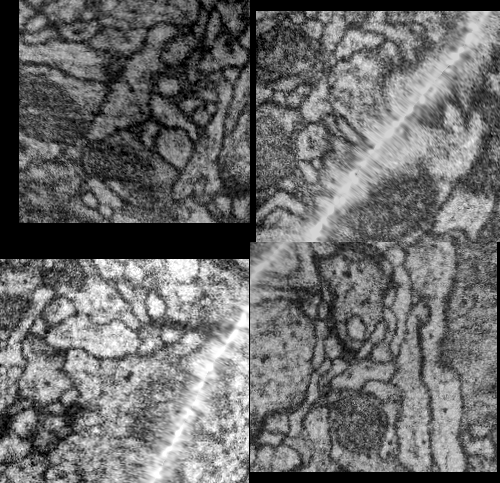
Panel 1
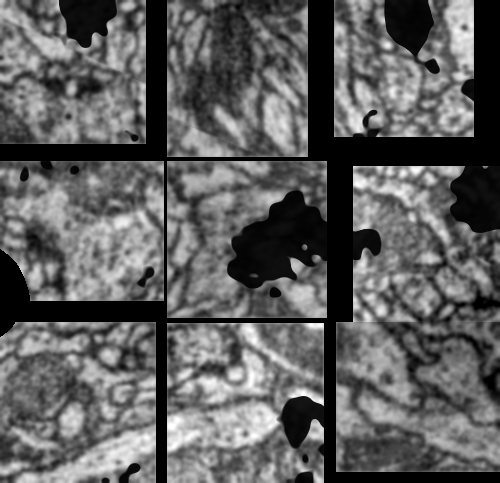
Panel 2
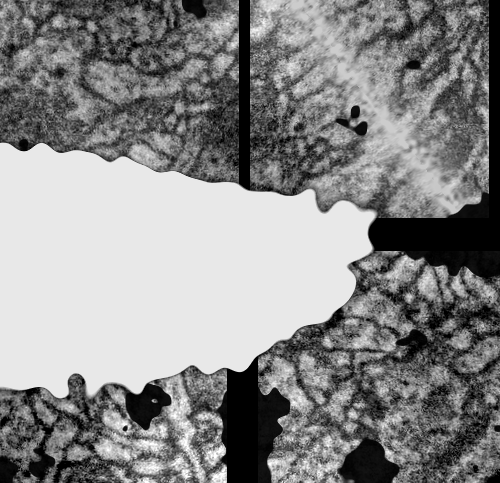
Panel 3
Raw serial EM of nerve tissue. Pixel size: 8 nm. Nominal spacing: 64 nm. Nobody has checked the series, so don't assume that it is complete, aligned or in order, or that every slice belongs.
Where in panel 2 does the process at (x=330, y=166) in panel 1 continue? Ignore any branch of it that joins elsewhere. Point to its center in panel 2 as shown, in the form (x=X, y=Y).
(x=381, y=307)

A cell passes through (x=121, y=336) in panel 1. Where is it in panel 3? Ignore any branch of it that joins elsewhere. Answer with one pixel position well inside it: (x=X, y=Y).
(x=353, y=335)

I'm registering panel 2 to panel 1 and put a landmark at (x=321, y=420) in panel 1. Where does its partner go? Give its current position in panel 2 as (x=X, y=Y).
(x=38, y=349)

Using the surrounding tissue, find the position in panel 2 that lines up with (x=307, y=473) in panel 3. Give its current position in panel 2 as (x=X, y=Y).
(x=10, y=44)

